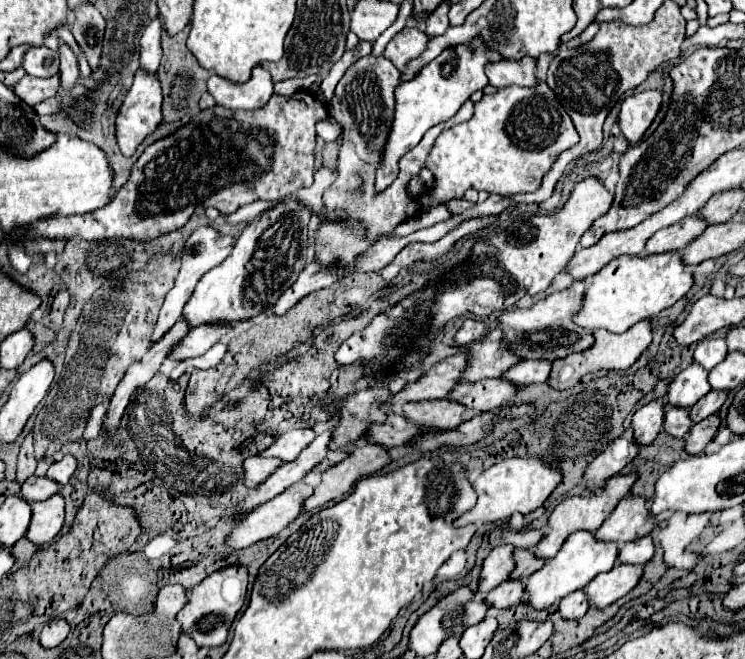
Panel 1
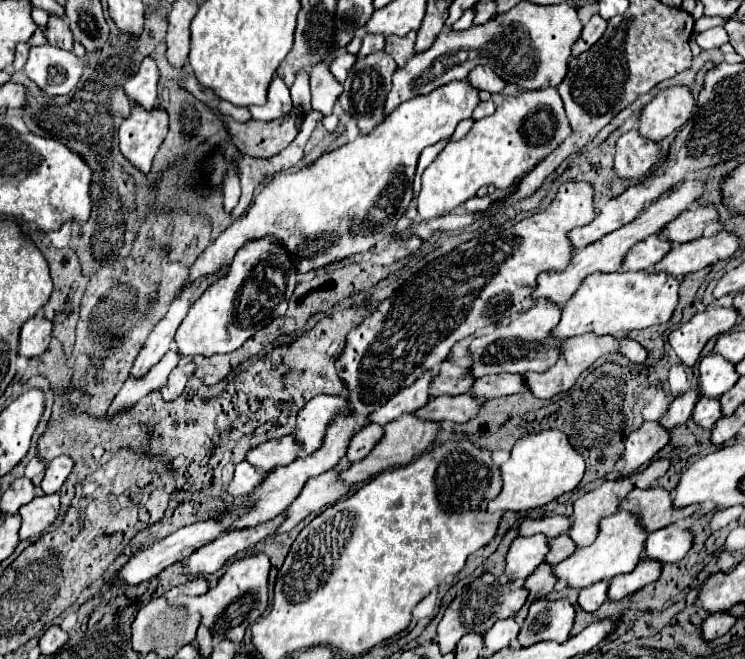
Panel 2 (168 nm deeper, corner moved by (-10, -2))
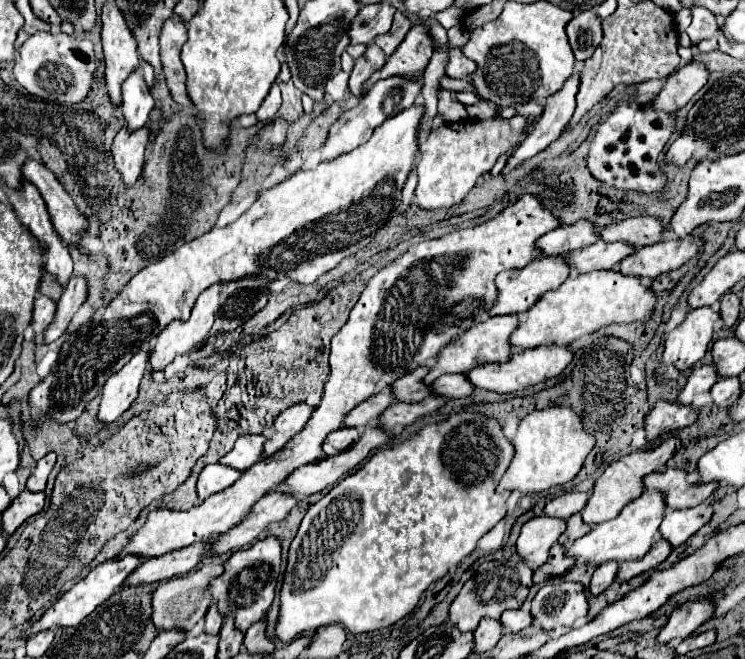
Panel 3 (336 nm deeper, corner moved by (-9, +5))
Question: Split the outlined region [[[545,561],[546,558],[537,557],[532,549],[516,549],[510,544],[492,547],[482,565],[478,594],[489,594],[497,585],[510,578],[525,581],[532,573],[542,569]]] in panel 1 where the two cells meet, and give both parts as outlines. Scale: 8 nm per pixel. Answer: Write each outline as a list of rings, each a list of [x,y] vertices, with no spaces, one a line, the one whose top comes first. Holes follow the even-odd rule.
[[[505,544],[492,547],[491,553],[487,555],[480,579],[478,580],[478,594],[483,596],[489,594],[492,589],[495,589],[500,583],[504,583],[510,579],[516,564],[514,545]]]
[[[516,549],[514,558],[516,564],[510,578],[521,579],[523,581],[528,579],[538,569],[542,569],[546,561],[544,557],[537,557],[532,549]]]

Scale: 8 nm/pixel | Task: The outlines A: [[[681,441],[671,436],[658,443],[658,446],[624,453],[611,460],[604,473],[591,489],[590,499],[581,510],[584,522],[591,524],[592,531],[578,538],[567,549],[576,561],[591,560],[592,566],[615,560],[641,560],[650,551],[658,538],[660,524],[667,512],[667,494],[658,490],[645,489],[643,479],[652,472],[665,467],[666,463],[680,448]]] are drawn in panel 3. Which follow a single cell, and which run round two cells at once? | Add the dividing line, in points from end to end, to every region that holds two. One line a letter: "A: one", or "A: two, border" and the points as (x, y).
A: two, border (645, 489), (615, 516), (592, 527)

